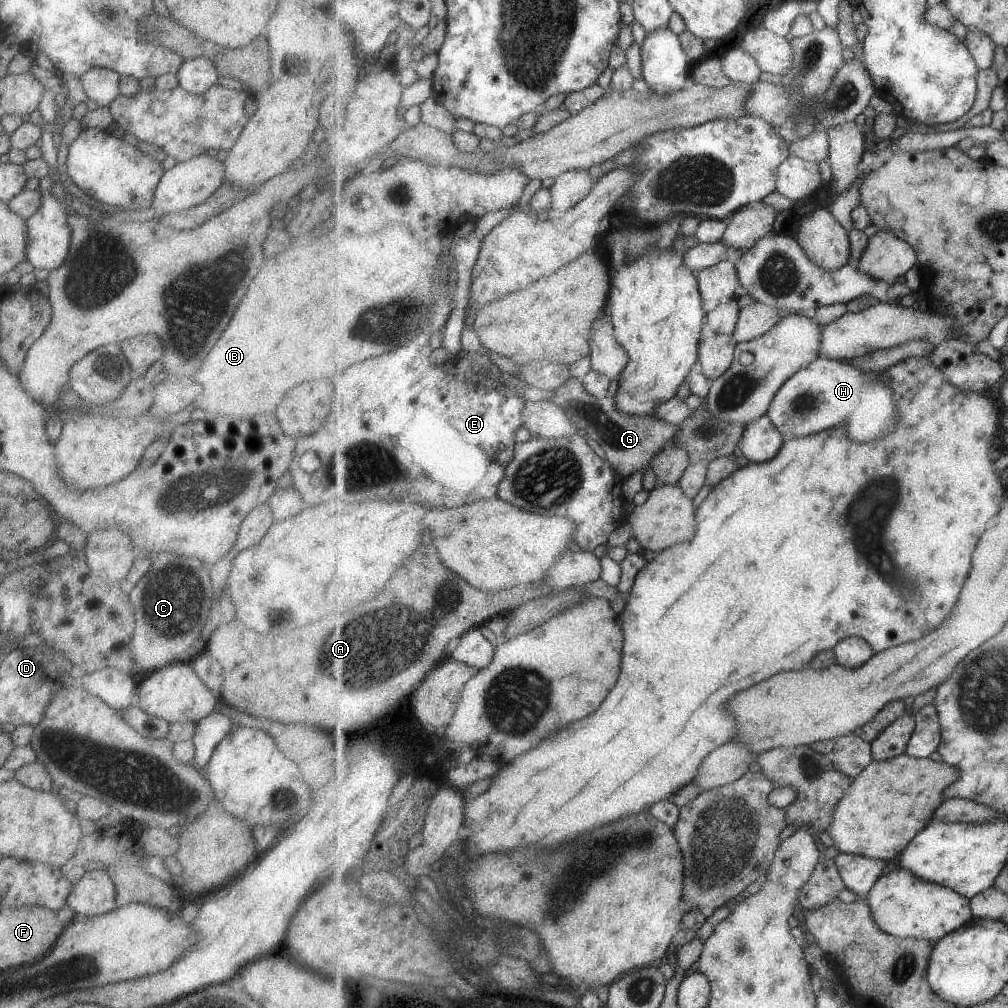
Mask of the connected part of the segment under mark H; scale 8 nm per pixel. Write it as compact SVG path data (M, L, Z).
M818 357L785 382L767 413L784 435L785 441L839 425L849 426L849 436L853 440L877 440L883 436L889 424L891 428L895 426L895 394L888 382L884 381L883 374L865 373L849 360L845 362Z

